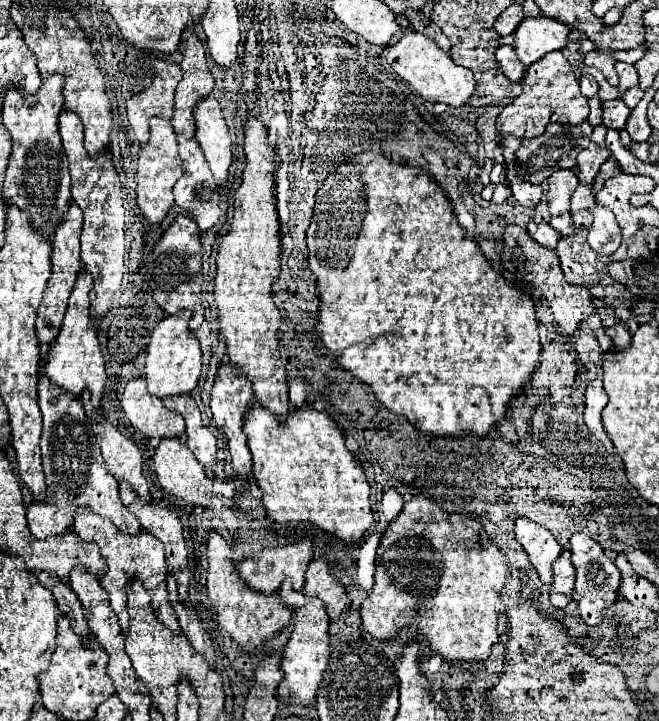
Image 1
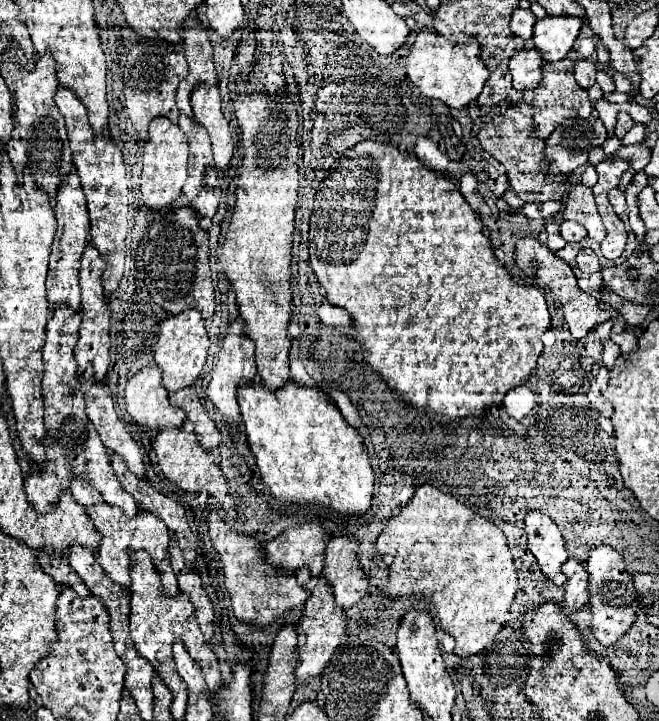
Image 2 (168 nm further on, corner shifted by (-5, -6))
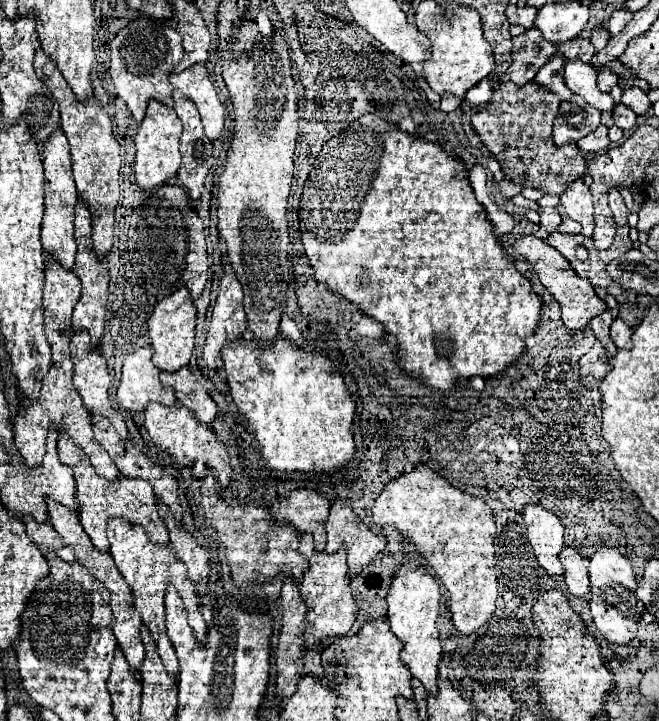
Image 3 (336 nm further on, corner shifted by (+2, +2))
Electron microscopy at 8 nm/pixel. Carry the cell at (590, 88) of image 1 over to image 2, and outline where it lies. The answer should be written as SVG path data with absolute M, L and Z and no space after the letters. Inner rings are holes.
M579 60L577 64L575 64L575 78L577 78L577 82L587 90L587 88L591 88L593 84L595 84L595 64L591 62L591 60Z

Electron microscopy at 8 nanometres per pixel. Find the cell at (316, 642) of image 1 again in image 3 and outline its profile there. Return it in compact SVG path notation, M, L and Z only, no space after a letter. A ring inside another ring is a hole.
M312 534L300 536L300 552L310 560L310 568L300 582L300 592L302 592L304 602L308 606L306 644L318 644L326 638L348 634L354 620L356 620L358 606L356 606L354 596L352 596L352 588L350 588L352 578L348 576L348 564L346 564L344 552L334 552L334 554L316 552ZM318 616L320 616L320 620L318 620Z

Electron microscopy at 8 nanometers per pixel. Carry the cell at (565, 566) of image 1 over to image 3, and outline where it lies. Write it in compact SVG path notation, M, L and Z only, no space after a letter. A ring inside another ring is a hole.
M568 546L562 550L560 560L564 564L564 580L568 586L568 592L574 596L586 596L590 592L590 580L588 580L586 562L580 556L580 552Z

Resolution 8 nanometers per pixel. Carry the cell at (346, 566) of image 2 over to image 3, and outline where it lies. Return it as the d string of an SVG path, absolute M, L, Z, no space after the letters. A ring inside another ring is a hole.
M336 500L330 508L330 518L326 522L326 552L332 554L346 548L350 574L356 576L364 570L370 560L374 560L386 548L386 536L374 534L360 518L354 514L348 500Z

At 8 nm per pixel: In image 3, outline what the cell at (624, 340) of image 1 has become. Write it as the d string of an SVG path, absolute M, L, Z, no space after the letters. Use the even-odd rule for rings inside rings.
M616 318L612 322L610 336L612 336L612 340L614 340L614 344L618 348L624 348L624 350L630 350L632 348L632 328L622 318Z

